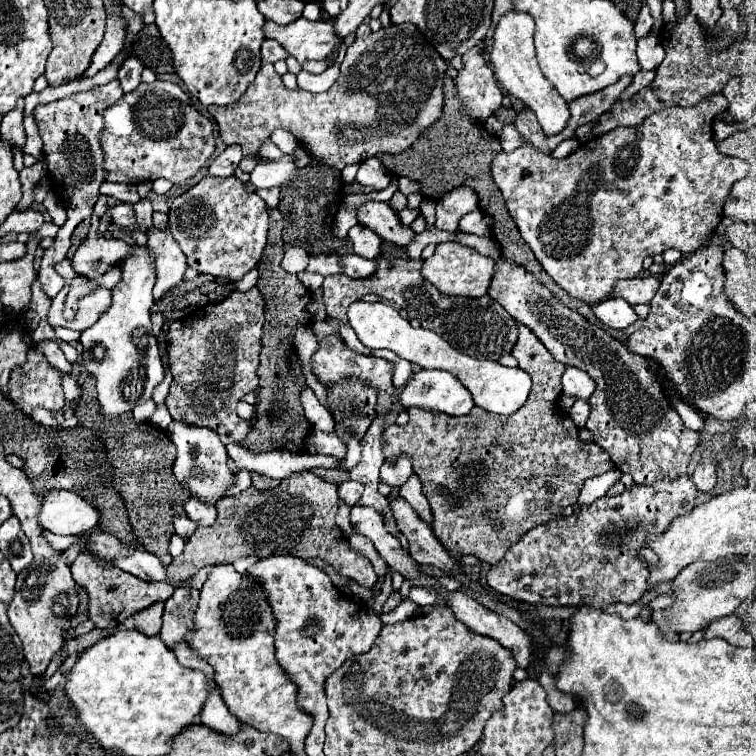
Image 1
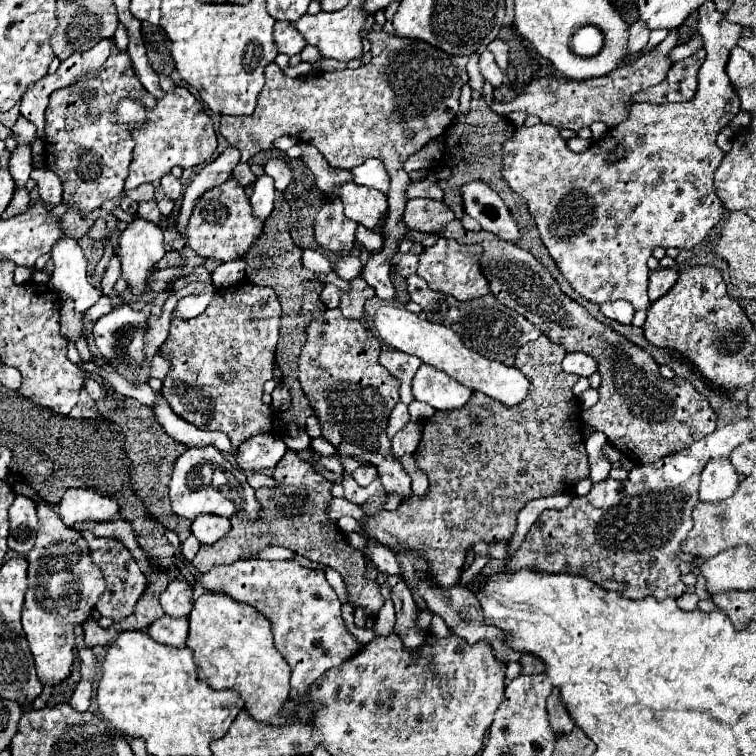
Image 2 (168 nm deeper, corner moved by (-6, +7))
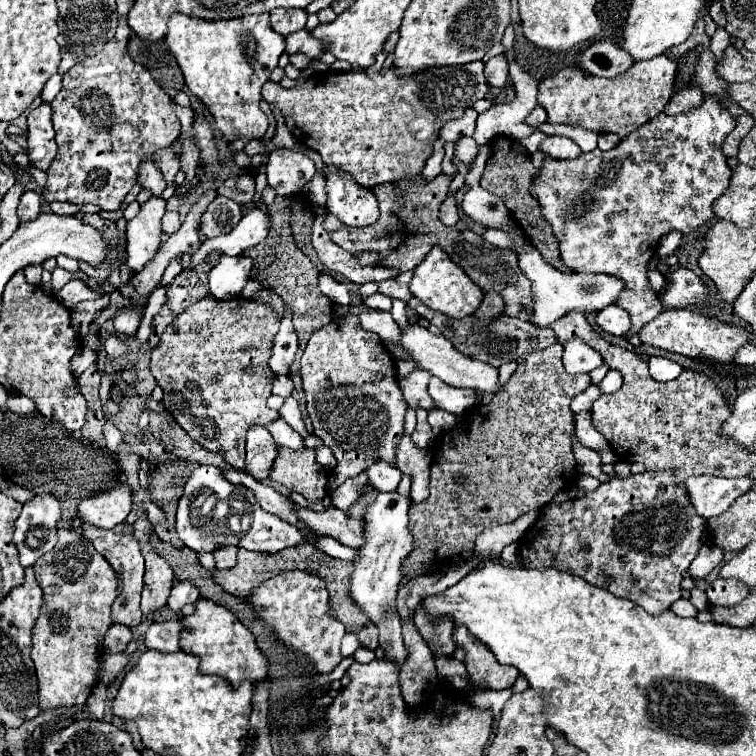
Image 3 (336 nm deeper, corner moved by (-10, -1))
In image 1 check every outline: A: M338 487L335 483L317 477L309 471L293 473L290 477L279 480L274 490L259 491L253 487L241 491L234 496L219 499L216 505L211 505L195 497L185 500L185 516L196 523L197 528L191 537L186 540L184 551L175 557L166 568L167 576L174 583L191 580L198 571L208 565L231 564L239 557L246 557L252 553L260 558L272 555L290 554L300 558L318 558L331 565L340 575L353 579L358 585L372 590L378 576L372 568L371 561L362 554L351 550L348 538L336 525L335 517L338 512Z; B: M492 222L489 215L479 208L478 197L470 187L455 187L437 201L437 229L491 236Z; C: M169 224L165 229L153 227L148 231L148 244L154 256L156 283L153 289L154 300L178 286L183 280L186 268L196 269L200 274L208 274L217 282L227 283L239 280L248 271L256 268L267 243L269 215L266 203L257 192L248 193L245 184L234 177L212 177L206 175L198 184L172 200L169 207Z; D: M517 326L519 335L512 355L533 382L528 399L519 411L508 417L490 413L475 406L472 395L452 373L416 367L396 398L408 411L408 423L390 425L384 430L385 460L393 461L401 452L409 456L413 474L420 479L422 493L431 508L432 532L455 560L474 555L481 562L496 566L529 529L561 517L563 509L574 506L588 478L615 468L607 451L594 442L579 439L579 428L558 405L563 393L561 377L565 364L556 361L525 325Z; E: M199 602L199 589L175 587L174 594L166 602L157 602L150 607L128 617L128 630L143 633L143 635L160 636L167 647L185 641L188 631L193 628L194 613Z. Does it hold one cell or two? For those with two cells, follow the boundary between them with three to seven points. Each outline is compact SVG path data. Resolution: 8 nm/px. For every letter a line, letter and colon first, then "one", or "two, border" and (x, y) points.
A: two, border (215, 506), (216, 518), (214, 522), (209, 526), (197, 526)
B: two, border (478, 208), (475, 207), (469, 210), (458, 221), (459, 230)
C: two, border (169, 224), (169, 231), (182, 251), (188, 266)
D: two, border (474, 405), (465, 414), (455, 416), (419, 407), (407, 409)
E: two, border (164, 602), (161, 619), (159, 635)

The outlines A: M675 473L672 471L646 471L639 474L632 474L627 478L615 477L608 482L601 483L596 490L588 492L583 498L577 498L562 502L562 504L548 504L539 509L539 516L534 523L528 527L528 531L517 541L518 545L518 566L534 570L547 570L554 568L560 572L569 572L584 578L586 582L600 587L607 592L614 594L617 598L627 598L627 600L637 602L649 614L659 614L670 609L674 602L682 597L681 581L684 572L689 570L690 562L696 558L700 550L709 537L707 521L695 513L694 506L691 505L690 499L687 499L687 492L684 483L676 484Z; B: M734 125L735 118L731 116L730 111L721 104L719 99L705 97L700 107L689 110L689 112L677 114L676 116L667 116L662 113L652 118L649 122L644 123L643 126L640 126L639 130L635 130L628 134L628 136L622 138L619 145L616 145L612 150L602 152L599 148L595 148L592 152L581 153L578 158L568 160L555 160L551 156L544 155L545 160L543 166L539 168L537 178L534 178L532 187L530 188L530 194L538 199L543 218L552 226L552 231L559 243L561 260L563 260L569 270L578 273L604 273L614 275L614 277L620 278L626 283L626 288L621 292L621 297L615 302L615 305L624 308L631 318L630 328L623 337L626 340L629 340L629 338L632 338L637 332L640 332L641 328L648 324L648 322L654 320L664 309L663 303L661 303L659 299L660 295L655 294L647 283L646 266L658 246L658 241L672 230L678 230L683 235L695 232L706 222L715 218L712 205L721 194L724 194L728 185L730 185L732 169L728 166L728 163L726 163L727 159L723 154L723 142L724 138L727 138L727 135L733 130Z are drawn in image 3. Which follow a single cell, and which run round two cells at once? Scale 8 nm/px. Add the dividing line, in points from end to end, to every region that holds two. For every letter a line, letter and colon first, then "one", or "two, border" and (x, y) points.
A: one
B: one

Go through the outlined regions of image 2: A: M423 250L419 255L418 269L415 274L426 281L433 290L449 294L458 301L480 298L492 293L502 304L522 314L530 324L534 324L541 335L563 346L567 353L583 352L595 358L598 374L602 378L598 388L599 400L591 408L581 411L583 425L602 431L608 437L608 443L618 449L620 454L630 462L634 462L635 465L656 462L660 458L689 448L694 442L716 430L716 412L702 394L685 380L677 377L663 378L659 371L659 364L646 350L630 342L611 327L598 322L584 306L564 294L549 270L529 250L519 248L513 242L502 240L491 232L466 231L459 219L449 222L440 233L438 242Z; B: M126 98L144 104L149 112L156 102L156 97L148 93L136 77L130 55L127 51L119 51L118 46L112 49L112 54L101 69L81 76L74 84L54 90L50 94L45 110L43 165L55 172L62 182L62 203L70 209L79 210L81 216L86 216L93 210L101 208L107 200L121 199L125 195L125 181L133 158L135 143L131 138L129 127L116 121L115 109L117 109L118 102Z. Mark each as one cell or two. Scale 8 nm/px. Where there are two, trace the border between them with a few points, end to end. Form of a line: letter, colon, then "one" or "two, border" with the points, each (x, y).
A: two, border (440, 236), (464, 244), (477, 243), (481, 247), (481, 272), (489, 284), (490, 292)
B: one

